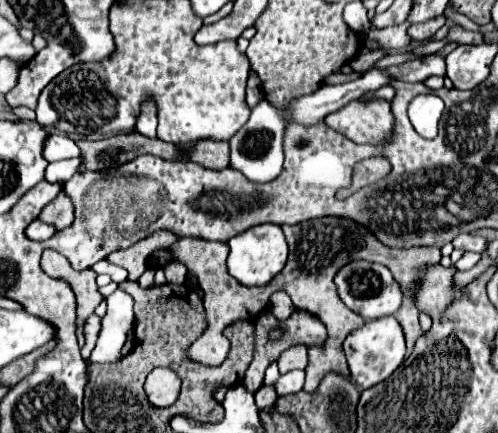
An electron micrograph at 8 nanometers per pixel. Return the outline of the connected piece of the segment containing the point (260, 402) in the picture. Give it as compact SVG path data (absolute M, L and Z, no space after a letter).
M261 386L254 396L259 410L274 405L278 397L272 386Z

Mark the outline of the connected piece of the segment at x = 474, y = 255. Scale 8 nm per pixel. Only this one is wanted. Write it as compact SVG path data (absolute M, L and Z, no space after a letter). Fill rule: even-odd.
M464 252L464 256L454 266L458 270L470 270L472 266L476 266L480 262L480 258L482 258L482 254L478 254L478 252Z

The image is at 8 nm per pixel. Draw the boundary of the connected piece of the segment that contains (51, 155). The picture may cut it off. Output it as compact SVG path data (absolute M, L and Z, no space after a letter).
M52 134L44 144L44 158L48 162L56 162L56 160L64 160L64 158L76 158L80 154L82 152L76 146L76 142L64 134Z

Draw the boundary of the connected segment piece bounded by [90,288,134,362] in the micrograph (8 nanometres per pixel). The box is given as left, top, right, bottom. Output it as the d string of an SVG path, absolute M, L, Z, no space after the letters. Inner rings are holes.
M118 288L108 298L108 312L102 318L102 334L98 338L96 348L92 350L90 362L118 362L122 358L122 346L126 342L126 332L134 322L132 296Z

